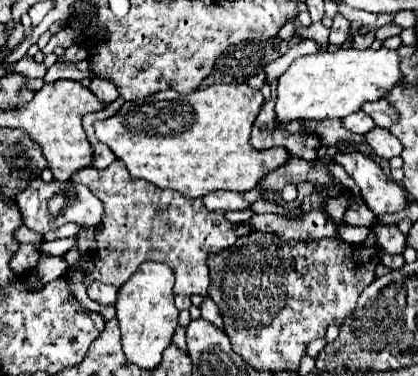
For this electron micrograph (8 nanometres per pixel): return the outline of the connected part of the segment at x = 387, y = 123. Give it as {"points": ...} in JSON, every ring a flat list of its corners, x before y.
{"points":[[376,100,376,102,366,102,362,110,376,122,380,128,390,128,394,122,398,122,398,110,388,102,388,100]]}

